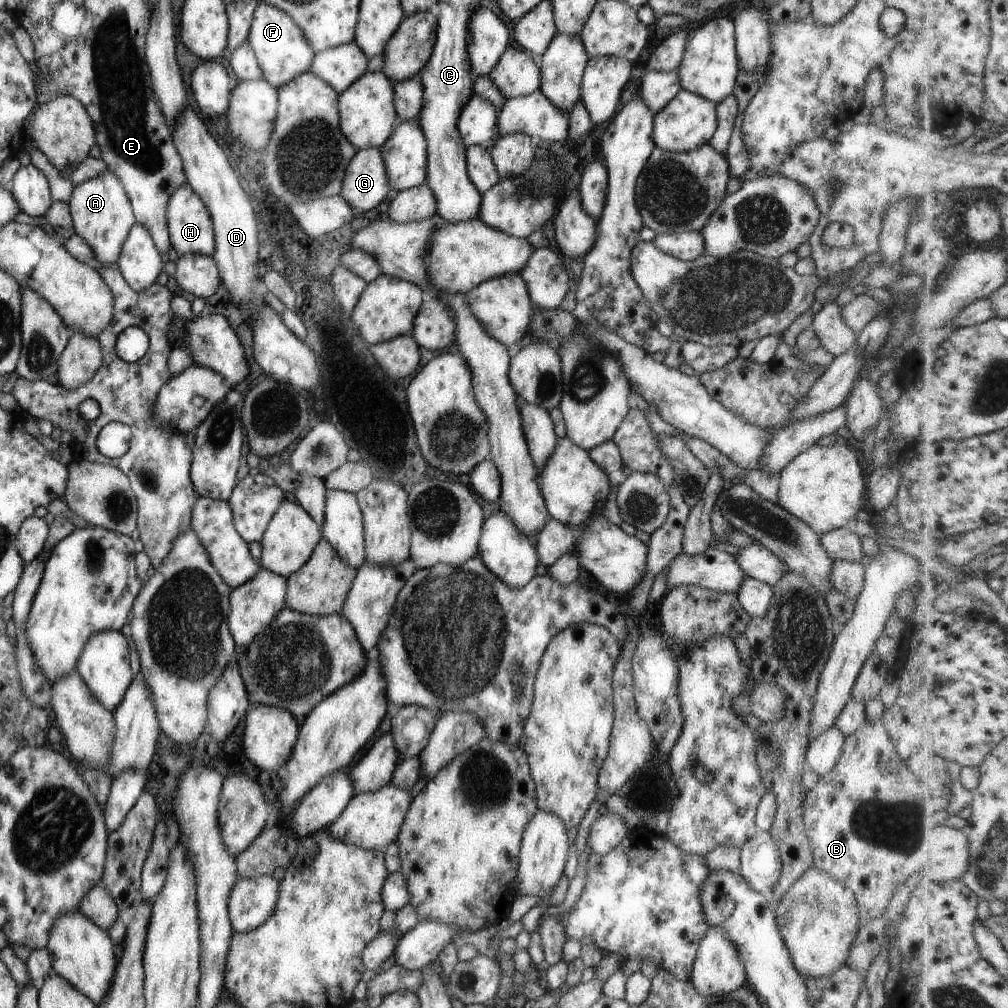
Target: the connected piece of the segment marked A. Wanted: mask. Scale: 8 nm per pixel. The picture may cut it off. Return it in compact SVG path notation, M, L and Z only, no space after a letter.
M109 170L76 184L68 198L74 234L89 245L99 265L115 265L124 240L134 223L132 208L117 177Z

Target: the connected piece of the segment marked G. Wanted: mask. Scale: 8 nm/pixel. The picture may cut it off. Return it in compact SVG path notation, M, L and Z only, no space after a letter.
M377 147L359 149L346 164L338 195L355 210L370 210L391 194Z

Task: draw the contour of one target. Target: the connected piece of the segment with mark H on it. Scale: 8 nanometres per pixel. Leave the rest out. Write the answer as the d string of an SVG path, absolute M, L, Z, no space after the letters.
M183 183L167 201L166 223L168 228L168 237L171 247L175 250L177 256L186 253L195 255L211 256L214 251L214 232L213 223L207 208L196 192L189 186L189 183Z

